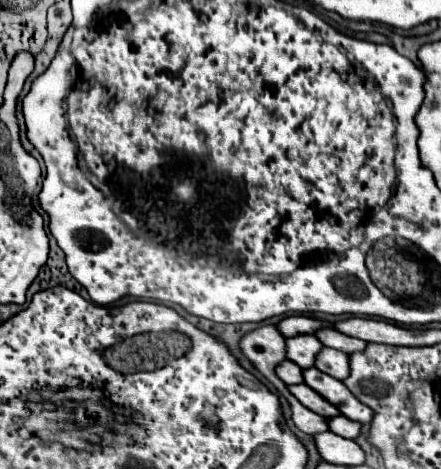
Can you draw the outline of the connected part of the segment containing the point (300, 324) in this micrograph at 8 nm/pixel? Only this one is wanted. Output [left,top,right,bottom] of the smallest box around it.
[277,315,333,337]

